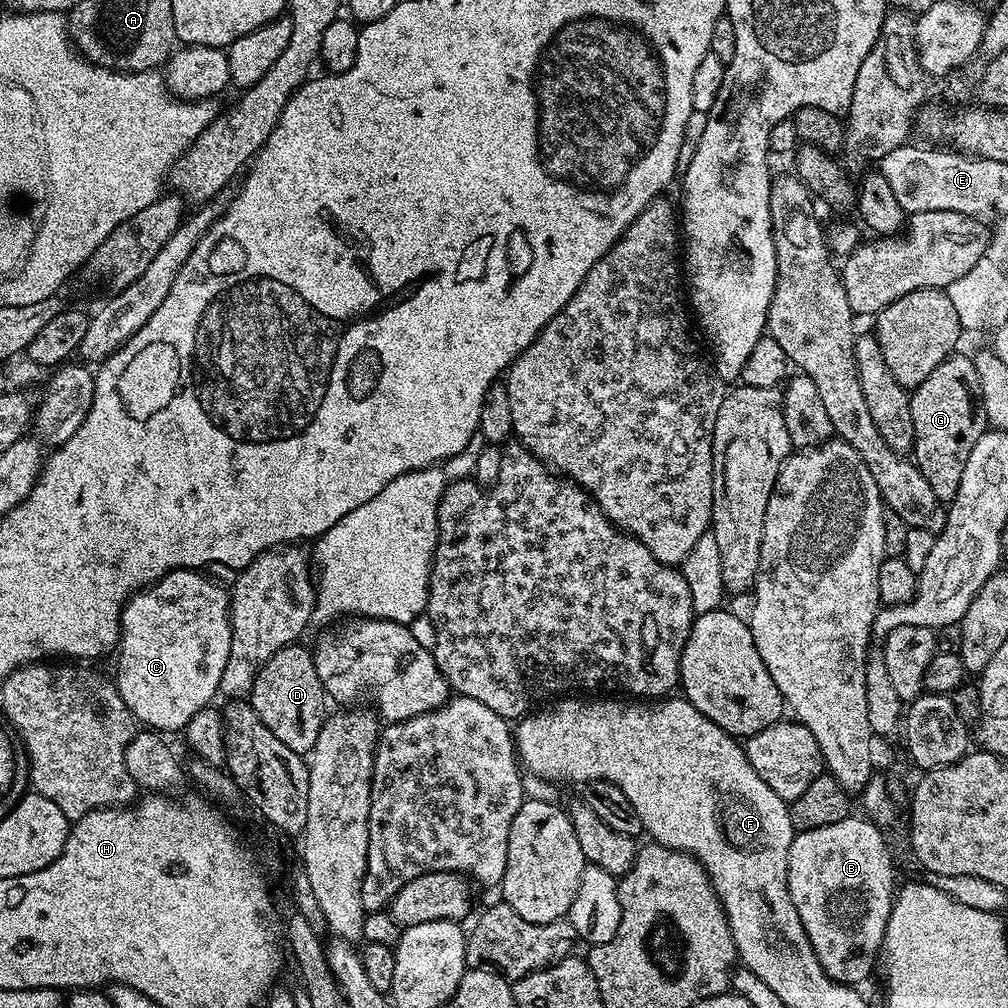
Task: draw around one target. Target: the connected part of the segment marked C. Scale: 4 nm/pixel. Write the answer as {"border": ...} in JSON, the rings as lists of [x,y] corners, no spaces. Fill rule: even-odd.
{"border":[[[174,568],[162,579],[140,589],[120,616],[120,661],[116,664],[114,683],[122,702],[145,729],[161,734],[179,733],[198,714],[217,699],[222,670],[230,658],[232,619],[228,616],[230,596],[200,570]]]}

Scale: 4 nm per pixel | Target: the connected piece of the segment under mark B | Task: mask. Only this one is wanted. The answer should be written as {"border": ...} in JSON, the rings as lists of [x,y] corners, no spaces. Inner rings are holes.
{"border":[[[849,814],[842,818],[842,822],[834,822],[834,826],[796,832],[788,859],[790,898],[794,898],[794,906],[798,906],[798,918],[802,918],[802,926],[806,926],[810,946],[814,946],[814,954],[818,954],[818,962],[822,962],[828,977],[849,986],[860,986],[871,974],[872,967],[875,964],[877,967],[897,887],[892,858],[880,833],[883,832],[881,825],[863,815],[856,815]]]}

